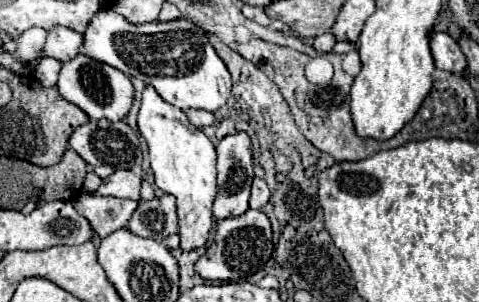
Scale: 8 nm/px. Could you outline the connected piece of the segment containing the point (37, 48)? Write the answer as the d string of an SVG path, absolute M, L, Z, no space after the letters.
M31 28L31 30L23 32L17 38L17 58L19 60L33 60L33 58L37 58L39 52L43 50L45 36L47 36L47 32L43 28Z

